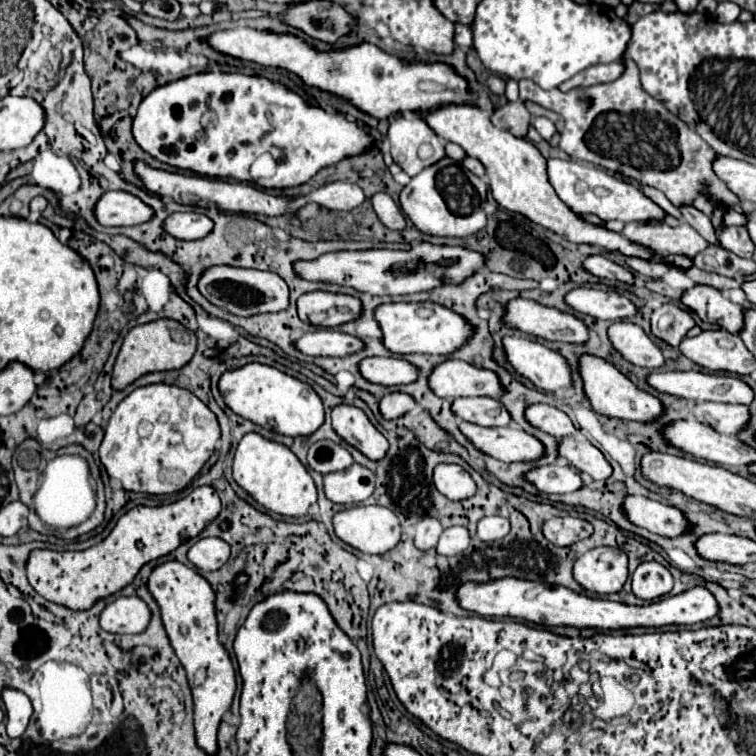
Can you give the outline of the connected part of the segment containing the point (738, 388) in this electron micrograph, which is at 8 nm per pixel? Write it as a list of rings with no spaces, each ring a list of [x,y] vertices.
[[[651,372],[649,384],[659,392],[669,392],[679,398],[695,402],[729,402],[751,404],[755,398],[753,388],[741,378],[729,374],[705,374],[705,372]]]

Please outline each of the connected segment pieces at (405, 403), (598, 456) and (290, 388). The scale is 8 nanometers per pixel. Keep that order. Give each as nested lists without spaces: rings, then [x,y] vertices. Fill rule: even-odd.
[[[391,392],[387,394],[381,402],[379,402],[379,410],[387,420],[399,418],[403,414],[407,414],[409,410],[413,410],[417,406],[415,398],[405,394],[405,392]]]
[[[573,436],[561,438],[559,454],[561,458],[569,460],[573,468],[583,474],[589,474],[593,480],[607,480],[613,474],[613,468],[603,456],[603,452],[589,440],[575,440]]]
[[[249,362],[241,368],[223,372],[219,378],[219,392],[235,414],[291,438],[313,434],[325,418],[323,402],[309,384],[259,362]]]

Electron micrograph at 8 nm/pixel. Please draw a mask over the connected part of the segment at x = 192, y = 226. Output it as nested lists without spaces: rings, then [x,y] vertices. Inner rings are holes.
[[[175,212],[165,220],[165,230],[179,240],[199,240],[213,230],[213,220],[197,212]]]

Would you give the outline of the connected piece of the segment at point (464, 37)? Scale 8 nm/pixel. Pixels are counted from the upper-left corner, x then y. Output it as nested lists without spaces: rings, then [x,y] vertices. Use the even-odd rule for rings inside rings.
[[[463,24],[455,25],[455,44],[459,47],[470,47],[473,44],[473,33],[470,26]]]

